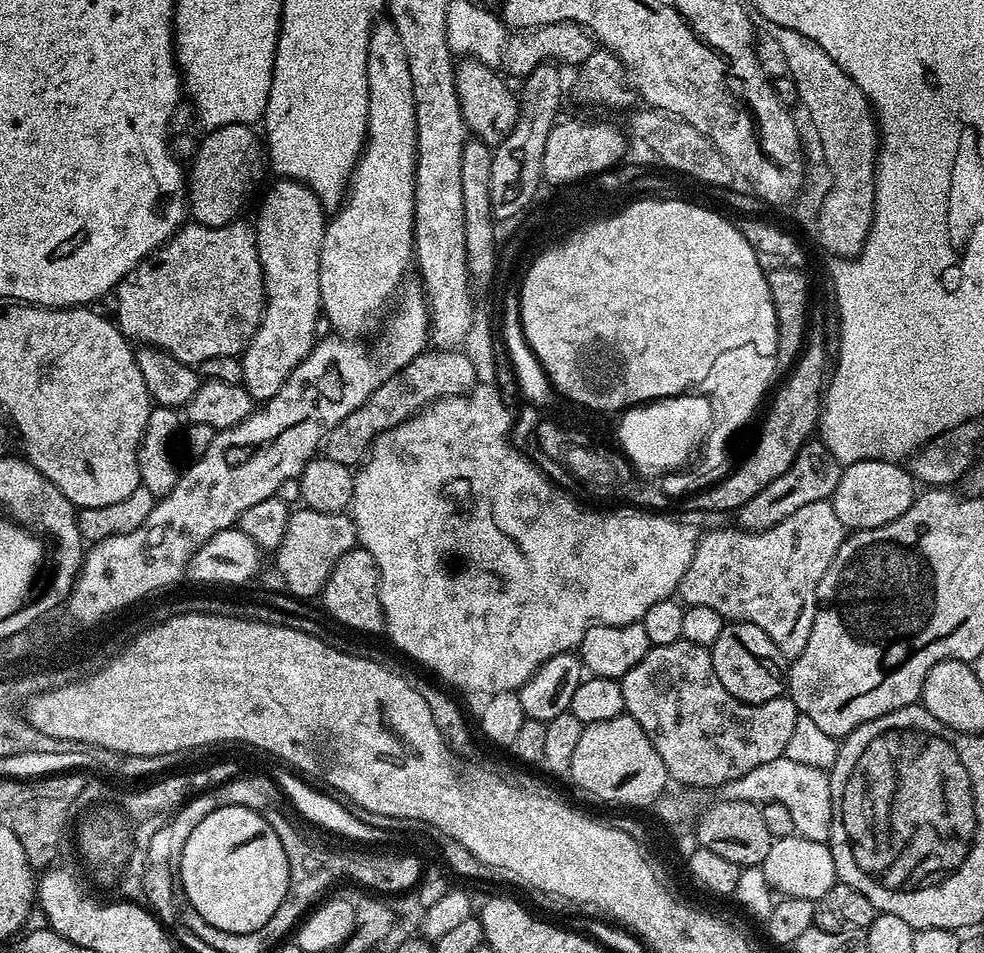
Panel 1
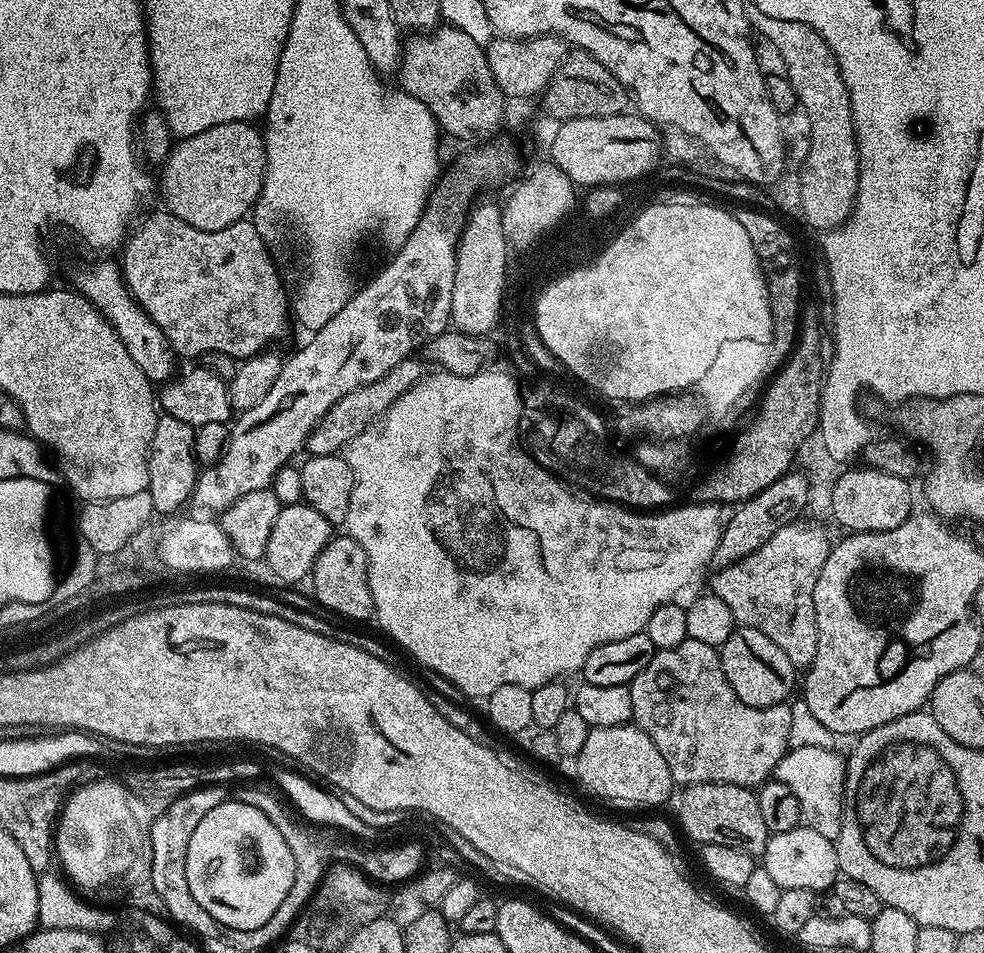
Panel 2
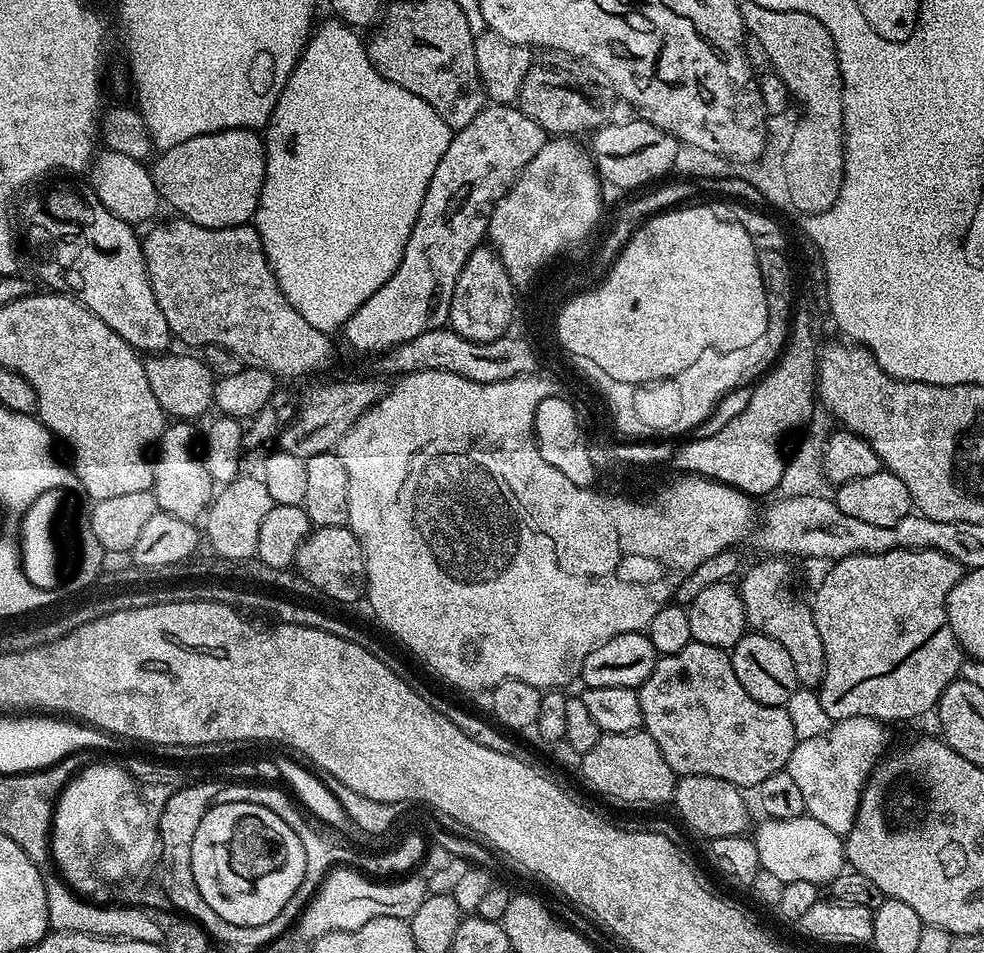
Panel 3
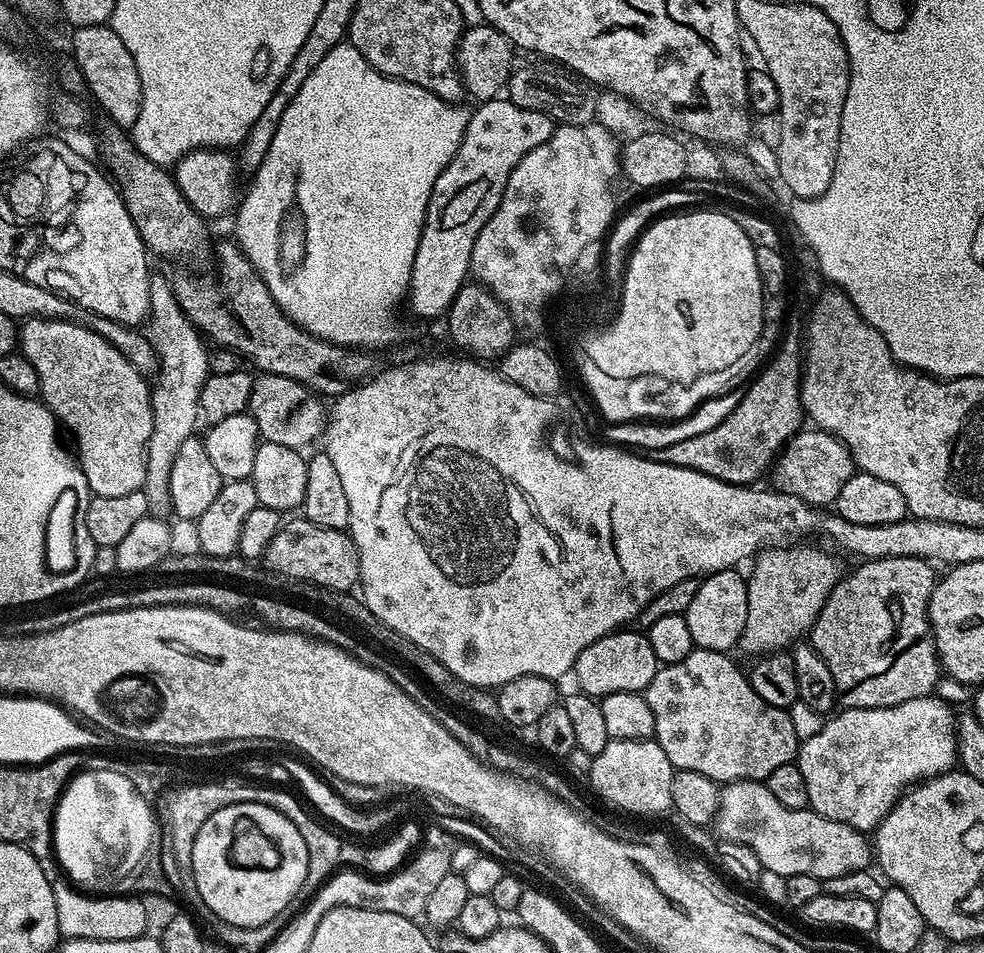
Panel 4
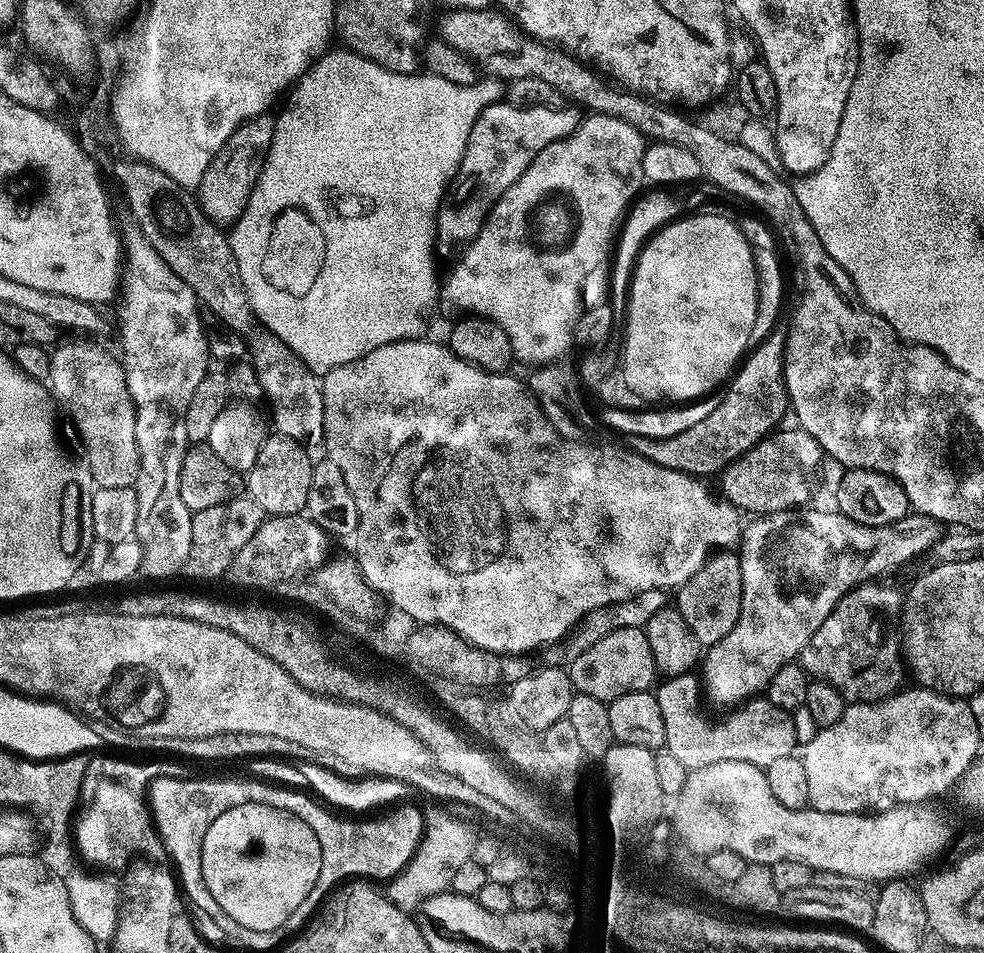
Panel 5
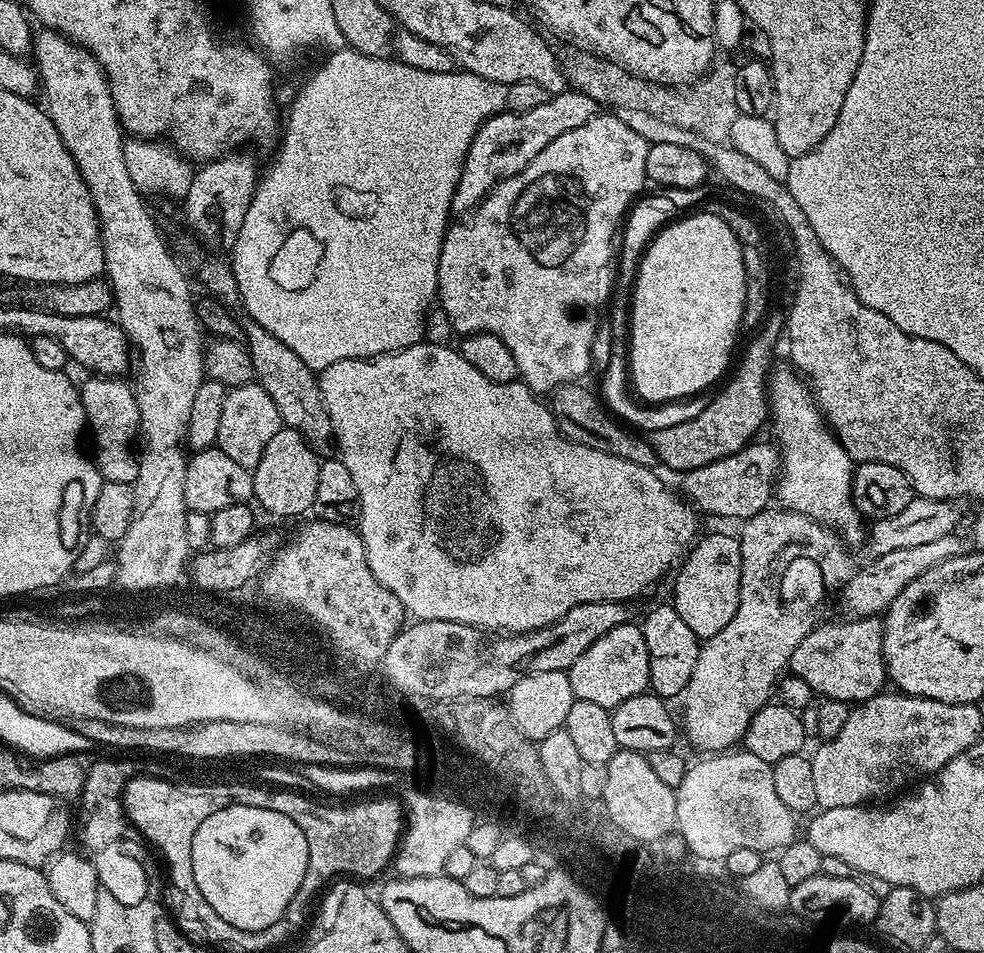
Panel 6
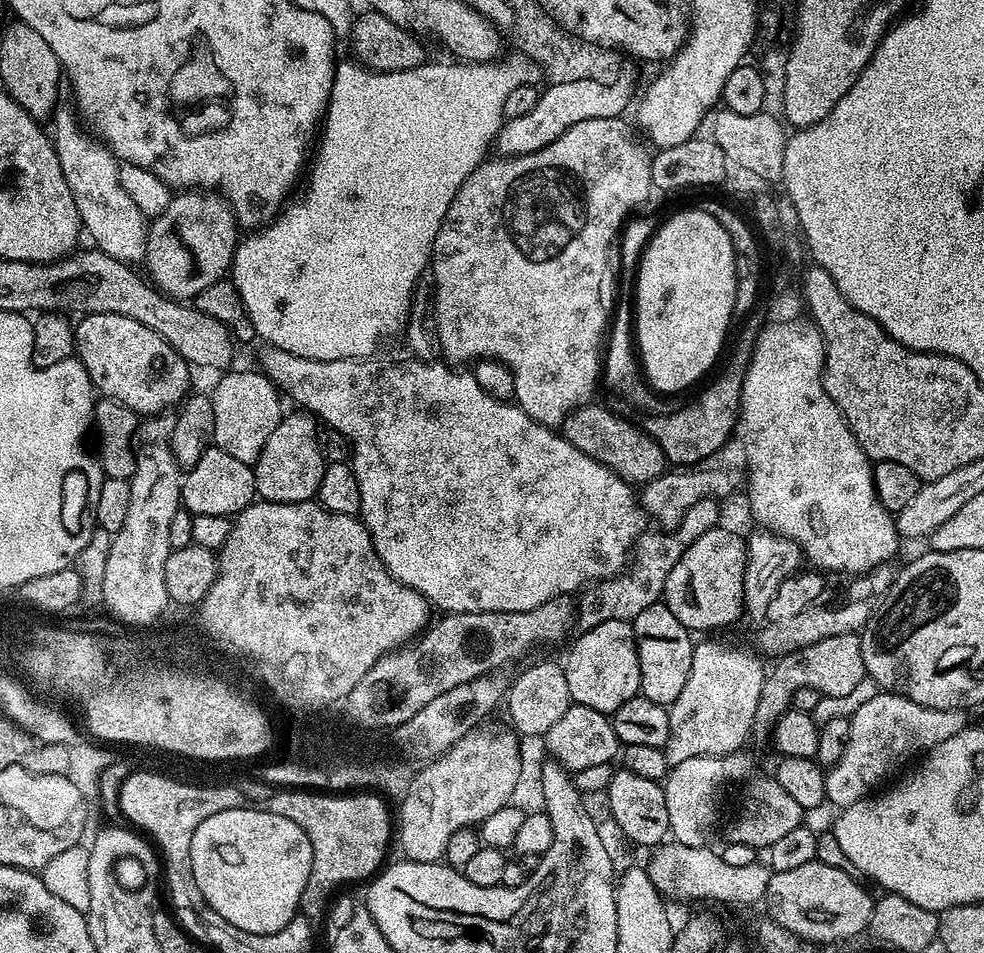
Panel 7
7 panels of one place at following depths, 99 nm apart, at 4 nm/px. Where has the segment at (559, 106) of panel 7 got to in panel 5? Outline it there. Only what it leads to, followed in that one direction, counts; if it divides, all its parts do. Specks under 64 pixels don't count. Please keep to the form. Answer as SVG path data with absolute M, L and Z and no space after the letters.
M497 102L482 110L474 130L470 130L462 162L448 181L448 190L436 211L435 243L463 246L473 240L500 195L534 162L539 152L546 150L550 142L569 136L581 119L581 109L576 106L516 108L507 102Z

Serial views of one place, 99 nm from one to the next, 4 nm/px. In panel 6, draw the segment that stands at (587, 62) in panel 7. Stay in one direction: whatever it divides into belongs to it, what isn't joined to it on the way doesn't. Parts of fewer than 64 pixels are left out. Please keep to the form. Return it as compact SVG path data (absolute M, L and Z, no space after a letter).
M578 50L571 54L565 77L575 89L584 92L598 104L610 104L618 114L621 111L642 112L661 124L671 124L682 132L687 130L696 134L697 139L715 148L725 147L729 143L732 124L739 115L734 91L739 68L736 62L720 56L712 61L712 67L701 82L694 85L666 85L650 83L643 76L632 75L617 63L589 52Z

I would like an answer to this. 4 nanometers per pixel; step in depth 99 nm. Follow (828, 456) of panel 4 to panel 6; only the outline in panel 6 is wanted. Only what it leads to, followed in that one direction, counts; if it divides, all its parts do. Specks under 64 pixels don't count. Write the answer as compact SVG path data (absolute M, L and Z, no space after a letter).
M760 443L747 444L742 450L718 462L710 462L710 466L683 473L683 495L688 503L701 513L725 516L728 520L736 520L735 522L749 520L754 514L765 511L774 500L774 485L778 479L780 458L771 443Z

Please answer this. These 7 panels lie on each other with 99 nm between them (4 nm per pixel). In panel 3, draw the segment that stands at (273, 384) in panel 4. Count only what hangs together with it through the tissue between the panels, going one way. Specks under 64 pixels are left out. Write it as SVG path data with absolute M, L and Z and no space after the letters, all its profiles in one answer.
M348 380L345 384L332 384L329 388L312 388L304 396L300 408L295 409L294 418L289 420L278 433L279 451L294 454L294 458L308 460L314 454L331 452L362 418L362 414L375 404L386 391L380 380Z

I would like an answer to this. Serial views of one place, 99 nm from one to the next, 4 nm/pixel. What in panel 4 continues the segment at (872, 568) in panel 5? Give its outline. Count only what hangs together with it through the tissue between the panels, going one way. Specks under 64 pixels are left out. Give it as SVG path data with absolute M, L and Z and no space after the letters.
M797 542L783 548L765 548L755 557L752 576L747 577L746 630L742 630L738 645L748 658L787 649L803 637L800 636L803 632L811 633L812 624L842 575L839 562L831 556L833 553L823 552L812 544L815 543Z

